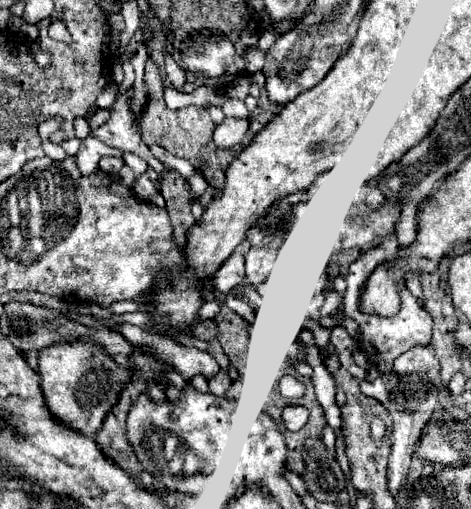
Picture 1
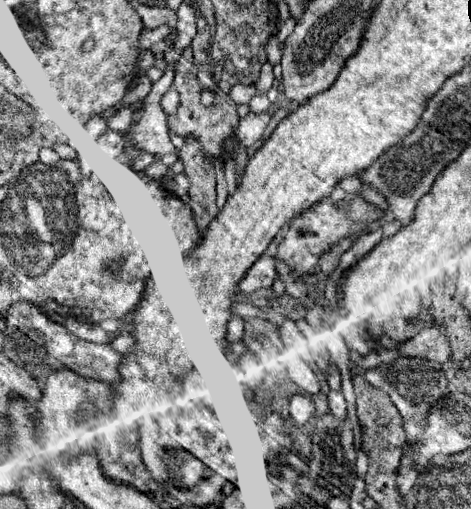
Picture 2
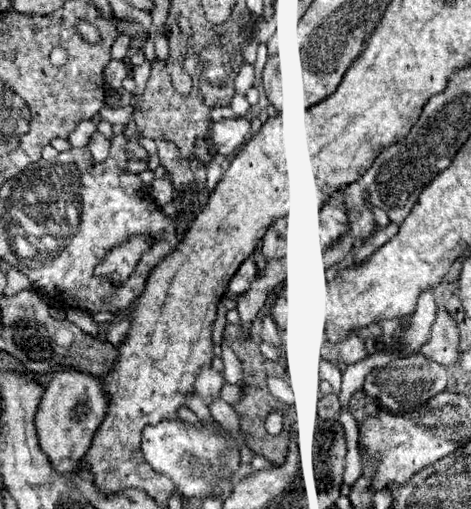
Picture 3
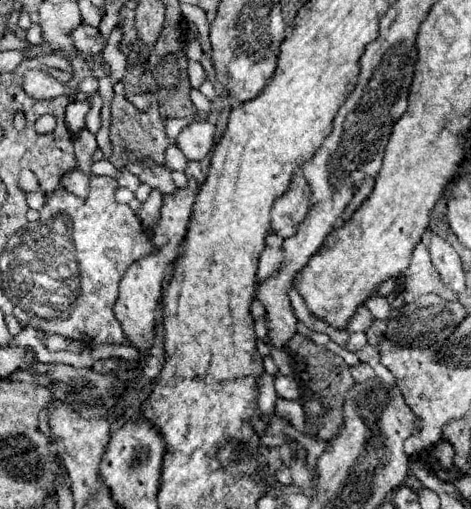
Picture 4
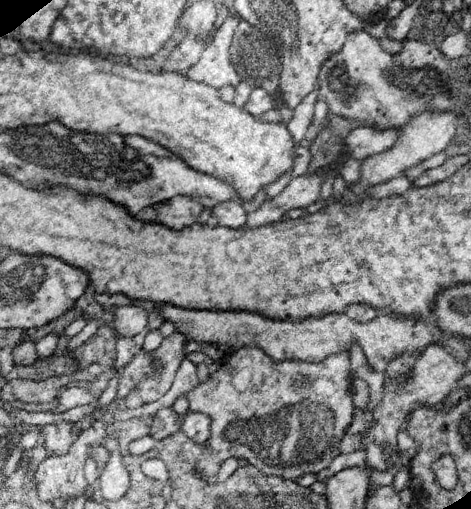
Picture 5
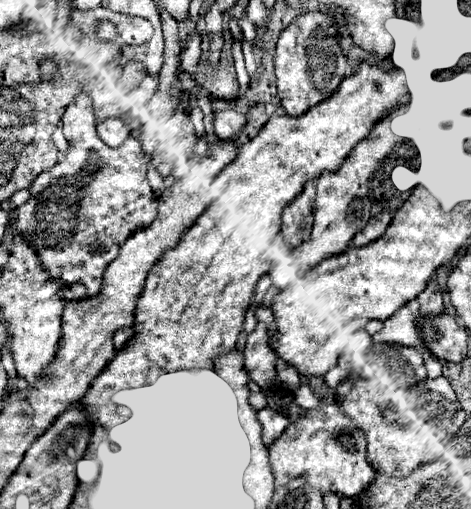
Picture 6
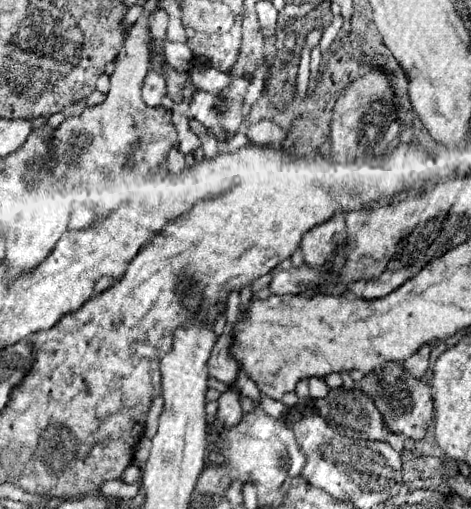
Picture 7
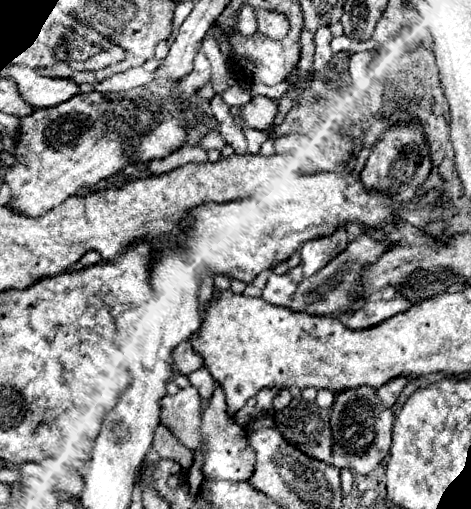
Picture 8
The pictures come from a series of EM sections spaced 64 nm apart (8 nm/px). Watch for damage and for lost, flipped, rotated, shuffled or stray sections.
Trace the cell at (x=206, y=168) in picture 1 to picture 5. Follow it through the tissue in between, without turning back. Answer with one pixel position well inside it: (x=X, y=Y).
(x=138, y=367)

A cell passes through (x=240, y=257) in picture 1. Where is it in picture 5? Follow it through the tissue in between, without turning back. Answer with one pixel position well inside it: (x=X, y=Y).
(x=231, y=213)

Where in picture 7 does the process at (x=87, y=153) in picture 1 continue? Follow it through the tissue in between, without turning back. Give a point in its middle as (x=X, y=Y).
(x=153, y=91)

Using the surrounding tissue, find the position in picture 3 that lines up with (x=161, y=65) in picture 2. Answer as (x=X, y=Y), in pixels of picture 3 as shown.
(x=131, y=76)

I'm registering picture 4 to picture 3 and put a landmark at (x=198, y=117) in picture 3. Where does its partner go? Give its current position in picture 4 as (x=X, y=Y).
(x=164, y=132)

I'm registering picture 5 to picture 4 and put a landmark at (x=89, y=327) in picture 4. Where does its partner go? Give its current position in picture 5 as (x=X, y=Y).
(x=340, y=380)

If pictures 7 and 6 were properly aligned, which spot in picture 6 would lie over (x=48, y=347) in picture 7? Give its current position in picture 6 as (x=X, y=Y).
(x=90, y=416)

